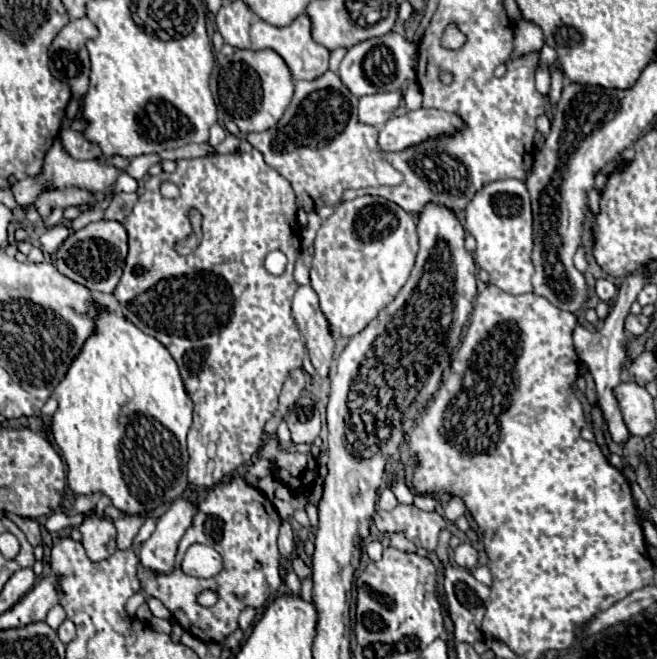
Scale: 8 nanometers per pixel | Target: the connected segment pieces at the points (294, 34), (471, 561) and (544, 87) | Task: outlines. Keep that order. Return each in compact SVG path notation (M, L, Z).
M300 14L288 26L272 26L264 20L256 20L250 26L250 40L252 40L254 50L262 50L262 48L276 50L284 58L284 62L288 64L288 68L296 80L314 80L328 70L330 50L326 46L320 46L312 38L312 22L308 18L308 14Z
M460 544L454 548L454 562L466 570L472 570L478 564L478 552L470 544Z
M538 68L538 72L536 72L536 90L542 96L548 94L548 90L550 90L550 72L548 72L548 68Z

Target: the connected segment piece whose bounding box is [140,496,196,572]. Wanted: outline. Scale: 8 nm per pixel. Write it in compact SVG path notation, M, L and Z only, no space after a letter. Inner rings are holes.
M180 496L170 508L158 518L154 534L142 544L140 548L140 562L142 566L154 572L172 572L174 570L174 556L180 538L184 536L186 528L192 524L196 514L196 506L192 498Z

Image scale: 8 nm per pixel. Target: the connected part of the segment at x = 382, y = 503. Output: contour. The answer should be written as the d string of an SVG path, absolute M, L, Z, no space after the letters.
M384 488L384 490L380 492L378 506L380 506L381 509L392 510L396 504L398 504L398 502L396 502L396 498L394 498L392 490L390 490L390 488Z

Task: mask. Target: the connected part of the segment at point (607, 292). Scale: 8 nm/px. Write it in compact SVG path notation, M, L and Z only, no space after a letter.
M598 278L598 280L596 280L596 294L598 294L600 300L604 300L604 302L612 302L614 296L618 294L618 288L616 288L610 280L606 280L606 278Z

